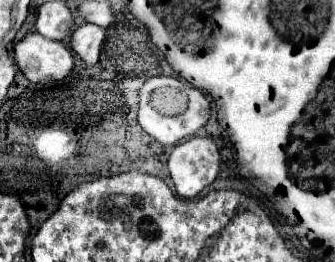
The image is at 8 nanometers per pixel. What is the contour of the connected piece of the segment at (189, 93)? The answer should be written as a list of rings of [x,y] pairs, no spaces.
[[[153,77],[139,91],[139,125],[163,145],[175,145],[181,139],[197,133],[211,117],[211,103],[207,97],[193,89],[185,79],[177,77]]]

